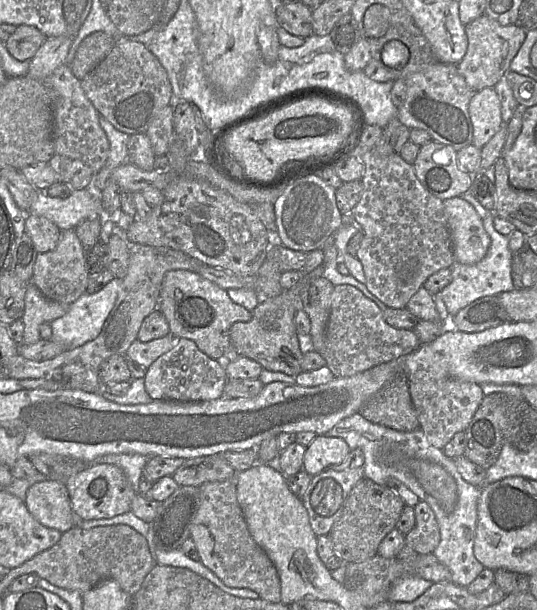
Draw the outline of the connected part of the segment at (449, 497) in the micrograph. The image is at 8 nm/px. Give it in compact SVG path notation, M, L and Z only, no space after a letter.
M358 412L344 418L323 435L339 437L351 450L363 452L364 477L379 485L385 485L389 479L397 479L431 507L440 532L440 542L433 555L449 569L453 583L467 587L484 570L484 565L476 559L473 551L482 487L465 481L454 459L431 445L420 428L410 432L394 430L372 423Z

